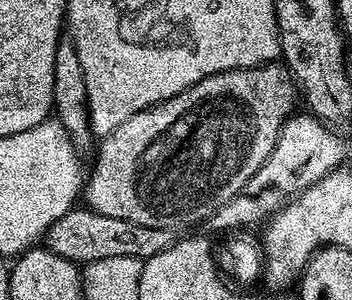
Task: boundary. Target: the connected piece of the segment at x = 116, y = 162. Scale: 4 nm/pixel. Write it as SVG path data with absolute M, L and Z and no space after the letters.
M273 62L270 64L259 64L257 68L239 68L229 72L219 72L213 76L207 76L199 80L194 86L187 88L185 92L180 92L174 98L164 100L161 104L156 104L152 108L142 110L134 114L134 118L126 118L122 126L110 130L108 136L99 141L96 152L96 165L90 168L90 175L86 180L86 204L93 208L98 214L106 214L110 218L126 218L130 222L138 222L138 226L154 226L155 228L170 228L179 230L183 224L196 224L207 221L208 217L214 215L219 208L230 198L234 198L239 192L244 191L246 182L254 178L254 174L270 158L274 146L278 142L280 127L287 122L289 116L297 111L298 89L293 81L291 72L283 63Z

